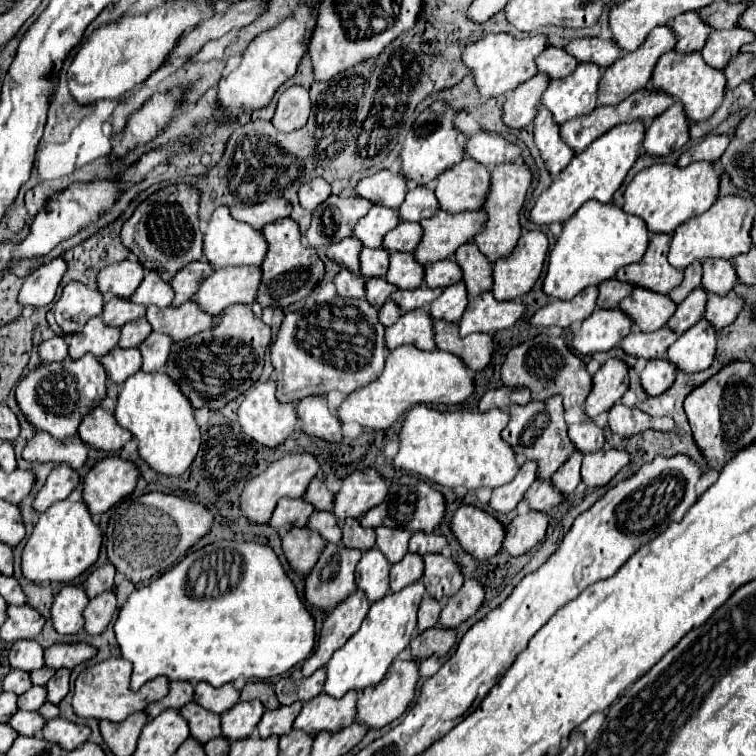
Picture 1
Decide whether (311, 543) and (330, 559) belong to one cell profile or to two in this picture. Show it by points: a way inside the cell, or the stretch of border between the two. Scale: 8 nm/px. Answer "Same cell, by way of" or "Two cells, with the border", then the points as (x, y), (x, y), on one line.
Two cells, with the border (305, 577), (311, 573), (328, 543)

